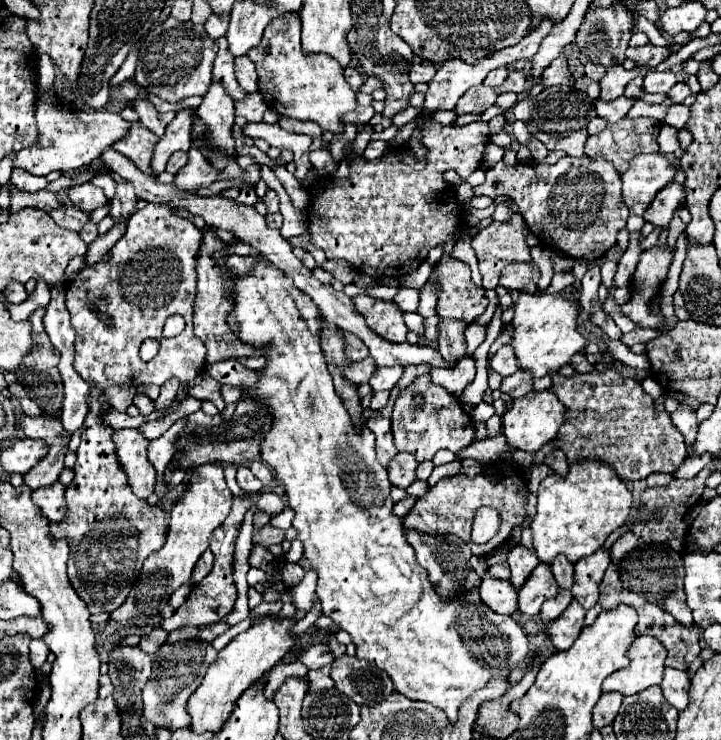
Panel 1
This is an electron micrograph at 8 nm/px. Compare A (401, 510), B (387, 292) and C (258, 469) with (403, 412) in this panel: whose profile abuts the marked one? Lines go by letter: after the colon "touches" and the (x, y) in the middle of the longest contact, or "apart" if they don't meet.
A: apart
B: apart
C: apart

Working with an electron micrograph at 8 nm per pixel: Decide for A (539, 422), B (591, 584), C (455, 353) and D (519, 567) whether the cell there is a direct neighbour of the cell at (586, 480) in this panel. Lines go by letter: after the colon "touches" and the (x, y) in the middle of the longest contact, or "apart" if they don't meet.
A: apart
B: touches (588, 555)
C: apart
D: touches (536, 555)

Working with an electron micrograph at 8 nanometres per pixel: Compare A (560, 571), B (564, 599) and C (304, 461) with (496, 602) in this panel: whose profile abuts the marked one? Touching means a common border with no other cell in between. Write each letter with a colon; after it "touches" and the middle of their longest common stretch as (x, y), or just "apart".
A: apart
B: apart
C: touches (489, 606)

